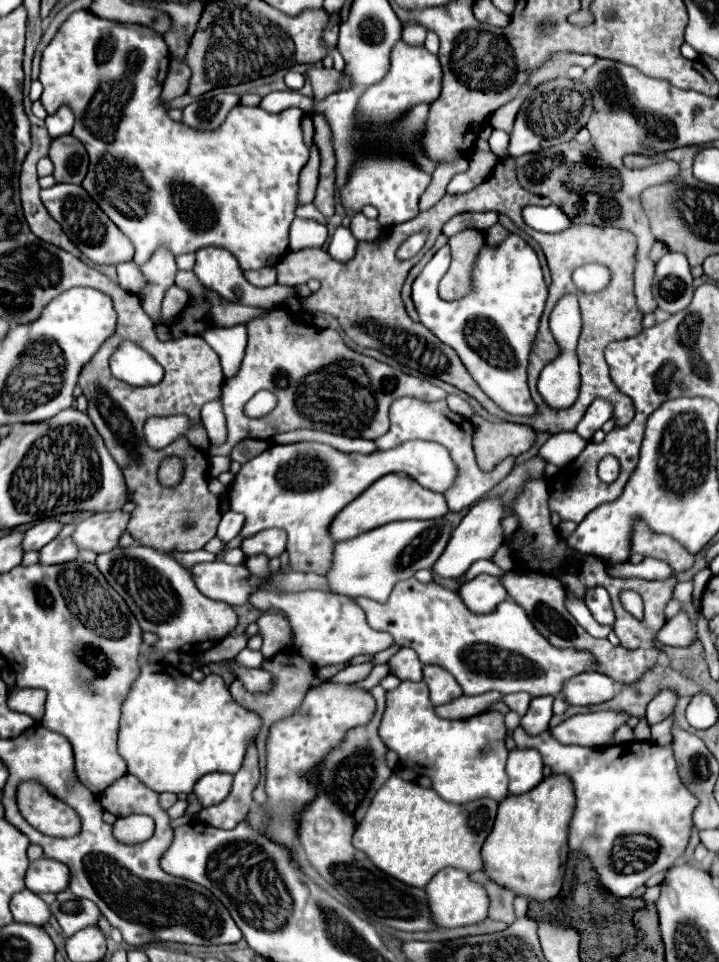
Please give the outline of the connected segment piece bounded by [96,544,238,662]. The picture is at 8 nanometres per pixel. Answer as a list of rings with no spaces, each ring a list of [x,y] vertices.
[[[140,544],[128,548],[118,546],[106,554],[98,554],[96,566],[112,584],[112,588],[126,600],[142,630],[158,634],[160,640],[154,644],[156,652],[150,656],[150,662],[160,660],[162,654],[170,650],[198,656],[226,638],[238,622],[232,606],[206,598],[196,588],[192,574],[182,568],[170,554]]]

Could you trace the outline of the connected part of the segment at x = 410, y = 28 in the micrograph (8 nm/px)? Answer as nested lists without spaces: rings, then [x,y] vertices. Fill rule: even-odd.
[[[404,24],[404,32],[402,32],[402,40],[406,44],[412,46],[420,46],[426,38],[426,28],[422,28],[422,24]]]

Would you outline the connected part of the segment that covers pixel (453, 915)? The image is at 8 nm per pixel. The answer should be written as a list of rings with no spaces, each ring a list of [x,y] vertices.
[[[444,868],[430,880],[426,890],[432,920],[438,924],[438,928],[458,928],[488,918],[488,894],[482,888],[482,884],[470,880],[468,872],[462,872],[458,868]]]

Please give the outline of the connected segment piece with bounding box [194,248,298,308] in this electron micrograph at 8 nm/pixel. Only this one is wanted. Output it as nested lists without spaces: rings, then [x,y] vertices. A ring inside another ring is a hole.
[[[202,248],[202,250],[198,250],[198,252],[196,252],[194,274],[198,276],[198,280],[200,280],[206,288],[218,292],[220,296],[224,296],[224,298],[230,300],[230,302],[242,302],[242,304],[246,304],[246,306],[274,308],[274,306],[282,304],[284,300],[298,296],[298,292],[296,292],[294,286],[282,286],[282,284],[274,284],[274,286],[270,286],[270,288],[256,288],[256,286],[252,286],[252,284],[244,278],[238,260],[234,260],[234,254],[232,254],[232,252],[226,252],[224,248]]]

